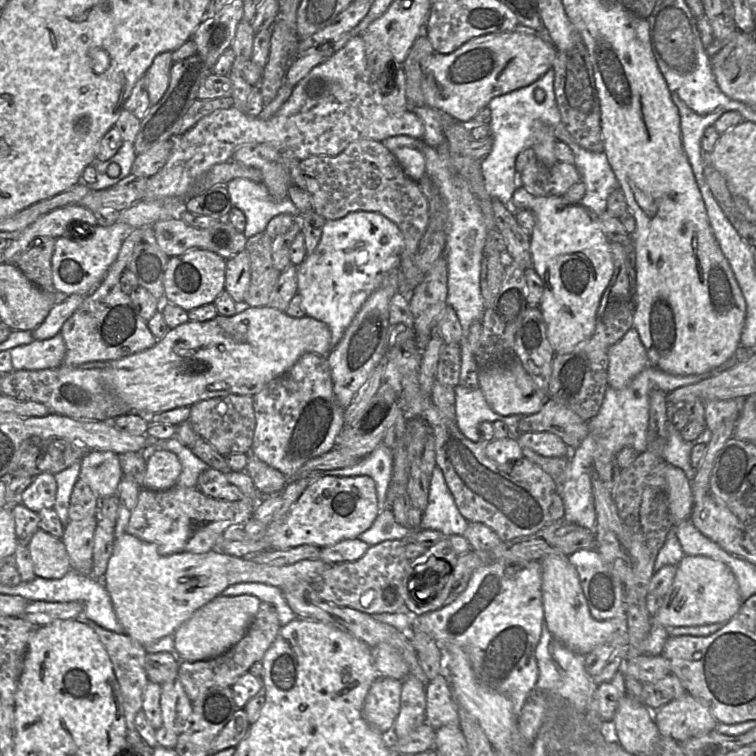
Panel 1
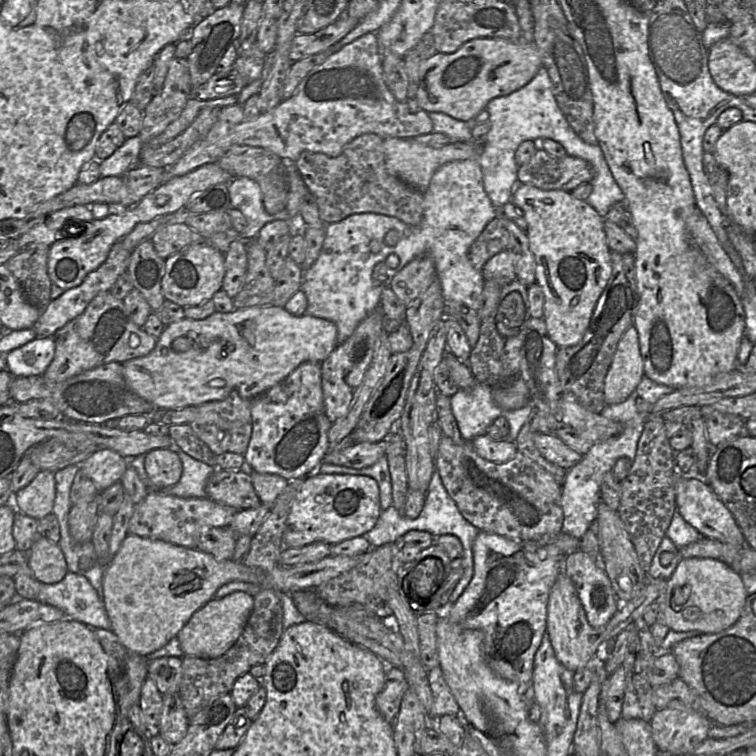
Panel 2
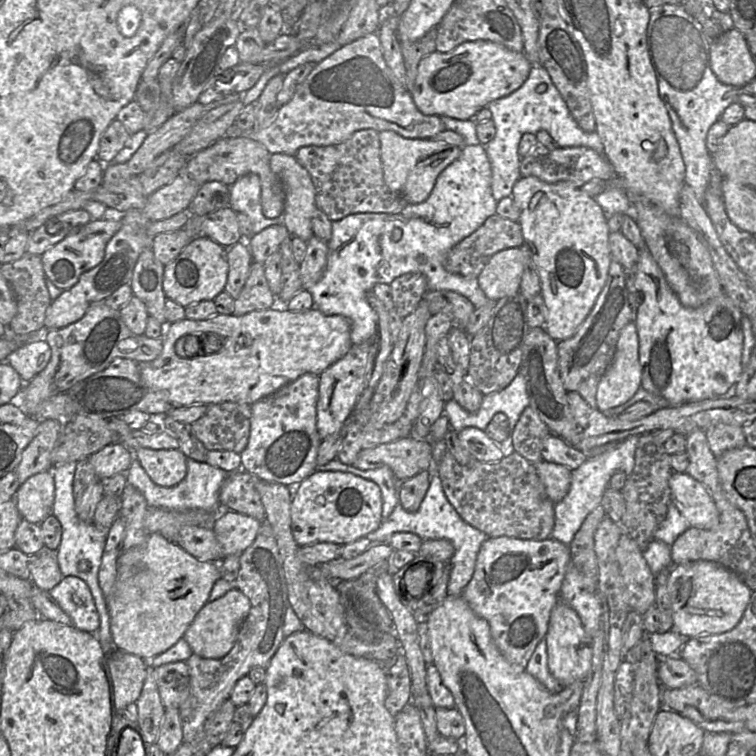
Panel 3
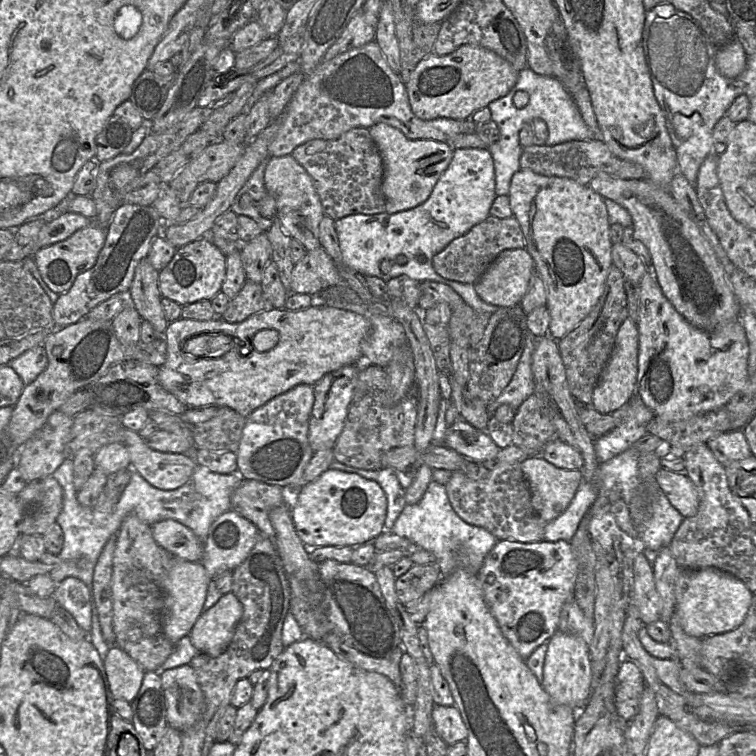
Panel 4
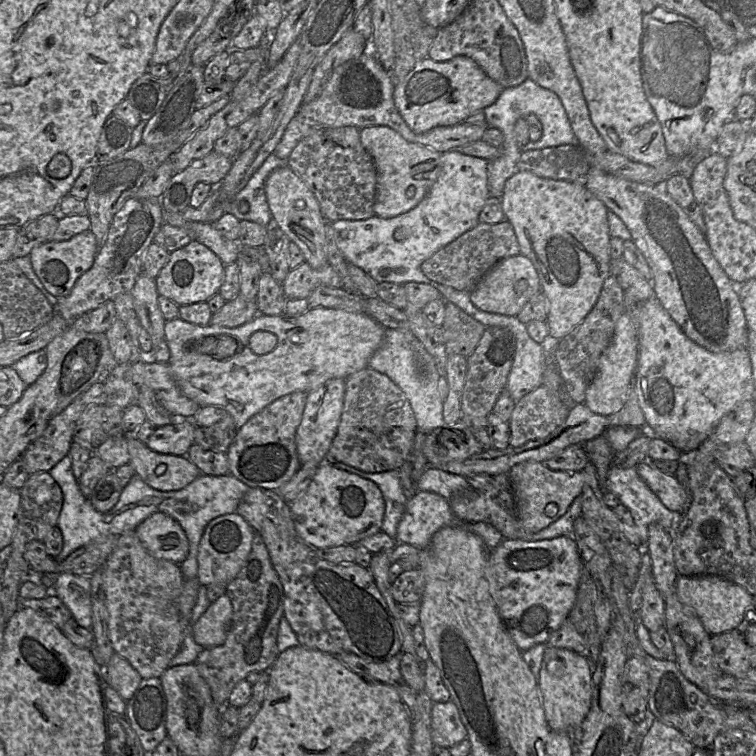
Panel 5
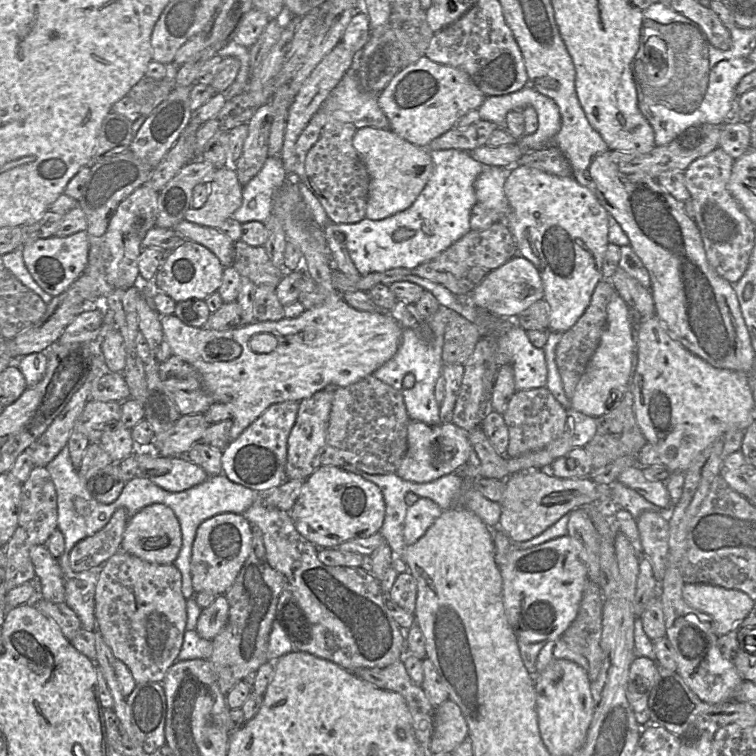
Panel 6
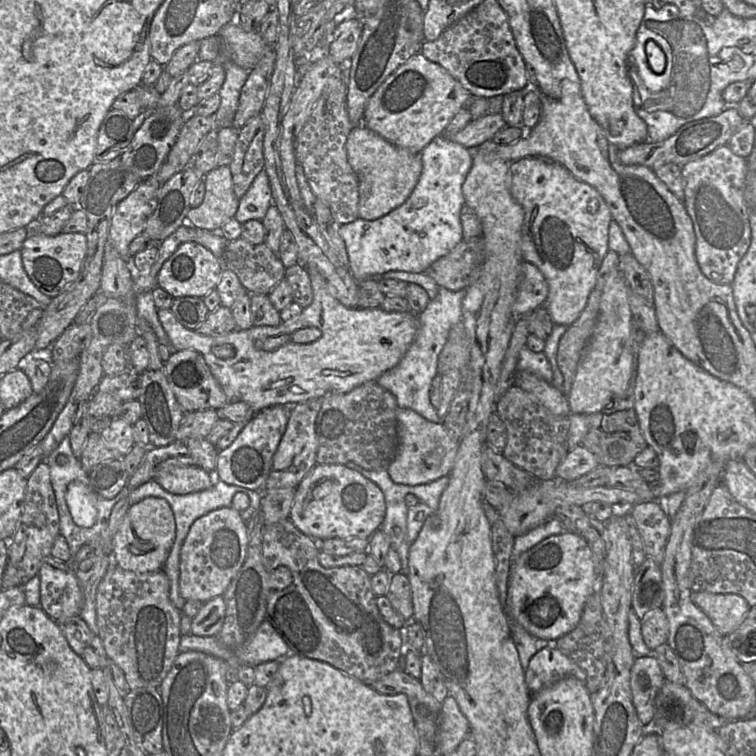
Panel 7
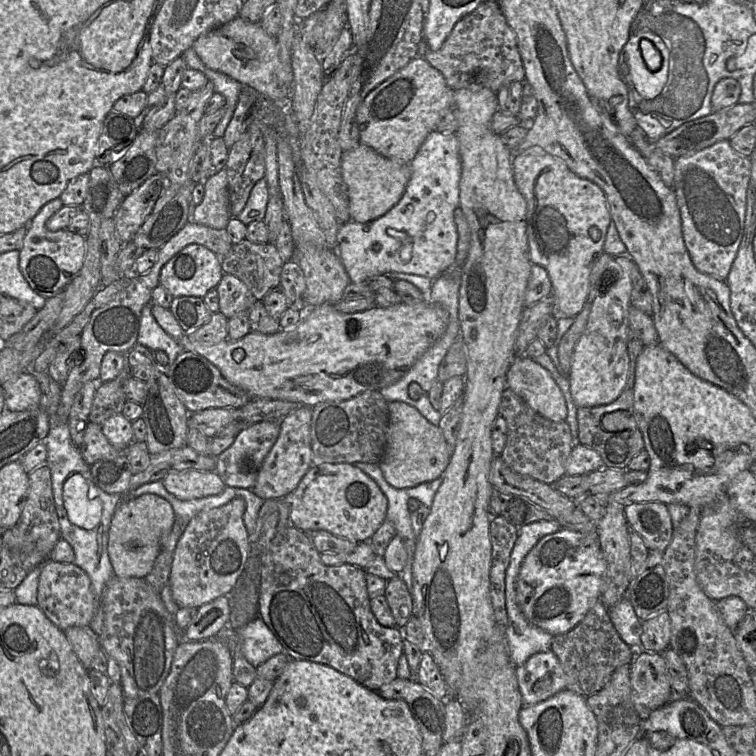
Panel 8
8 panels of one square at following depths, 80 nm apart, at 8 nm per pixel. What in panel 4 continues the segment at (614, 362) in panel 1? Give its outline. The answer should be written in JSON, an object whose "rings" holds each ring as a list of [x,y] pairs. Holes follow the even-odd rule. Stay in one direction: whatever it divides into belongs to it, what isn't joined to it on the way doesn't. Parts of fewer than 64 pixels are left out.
{"rings":[[[626,318],[618,329],[614,347],[593,391],[592,407],[600,413],[611,414],[624,406],[636,393],[638,376],[639,333],[637,325]]]}

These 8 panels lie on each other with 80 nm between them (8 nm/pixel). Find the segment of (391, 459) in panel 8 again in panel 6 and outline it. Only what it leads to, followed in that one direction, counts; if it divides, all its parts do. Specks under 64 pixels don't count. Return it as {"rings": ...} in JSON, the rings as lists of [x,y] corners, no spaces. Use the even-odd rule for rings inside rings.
{"rings":[[[410,420],[407,427],[407,451],[395,473],[406,481],[427,483],[459,471],[471,463],[473,456],[469,432],[464,429],[453,423],[429,425]]]}

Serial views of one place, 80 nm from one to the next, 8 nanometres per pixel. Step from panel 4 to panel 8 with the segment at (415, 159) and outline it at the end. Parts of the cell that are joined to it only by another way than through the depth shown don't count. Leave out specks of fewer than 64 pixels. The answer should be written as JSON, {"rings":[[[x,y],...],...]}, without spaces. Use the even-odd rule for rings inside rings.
{"rings":[[[364,144],[343,154],[341,173],[348,189],[351,221],[359,223],[373,221],[394,207],[402,198],[411,175],[409,164],[386,158]]]}

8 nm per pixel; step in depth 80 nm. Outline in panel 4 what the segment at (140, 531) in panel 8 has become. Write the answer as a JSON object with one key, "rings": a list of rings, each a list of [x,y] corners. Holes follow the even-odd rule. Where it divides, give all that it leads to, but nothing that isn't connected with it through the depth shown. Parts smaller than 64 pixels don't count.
{"rings":[[[168,519],[155,523],[151,529],[156,543],[172,557],[201,562],[204,543],[188,527]]]}

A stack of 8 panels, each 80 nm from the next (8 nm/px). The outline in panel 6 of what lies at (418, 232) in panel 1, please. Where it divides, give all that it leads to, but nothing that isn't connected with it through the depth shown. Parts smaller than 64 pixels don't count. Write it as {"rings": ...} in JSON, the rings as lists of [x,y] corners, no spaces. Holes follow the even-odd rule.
{"rings":[[[318,110],[299,135],[293,177],[302,181],[317,197],[334,224],[357,223],[366,218],[369,174],[352,144],[356,127]]]}

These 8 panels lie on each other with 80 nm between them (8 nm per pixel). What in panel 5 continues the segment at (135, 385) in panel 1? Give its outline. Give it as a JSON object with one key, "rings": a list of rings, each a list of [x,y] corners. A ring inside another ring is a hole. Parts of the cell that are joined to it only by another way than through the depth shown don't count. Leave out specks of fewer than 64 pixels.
{"rings":[[[309,308],[306,312],[302,313],[302,314],[299,314],[299,315],[294,315],[294,316],[290,316],[290,315],[287,315],[285,313],[281,314],[281,315],[273,315],[273,316],[270,316],[270,315],[263,315],[263,314],[258,314],[254,319],[252,319],[251,321],[239,326],[239,327],[235,327],[235,328],[229,328],[229,327],[223,327],[223,326],[219,326],[219,325],[213,325],[211,323],[209,323],[208,325],[205,325],[205,326],[201,326],[201,325],[197,325],[197,324],[193,324],[193,323],[190,323],[190,322],[187,322],[187,321],[184,321],[182,320],[181,318],[176,318],[176,319],[172,319],[172,320],[169,320],[169,321],[166,321],[165,323],[165,340],[168,344],[168,347],[170,349],[170,352],[171,352],[171,357],[170,357],[170,360],[169,360],[169,366],[172,370],[172,373],[173,373],[173,376],[176,380],[176,383],[178,385],[178,387],[180,388],[180,390],[182,391],[182,393],[187,396],[188,398],[190,398],[191,400],[195,401],[196,403],[198,403],[201,407],[203,406],[219,406],[221,408],[223,408],[224,410],[227,411],[228,414],[230,414],[233,418],[234,418],[234,421],[235,421],[235,424],[236,424],[236,428],[239,430],[242,426],[244,426],[246,424],[246,422],[252,417],[254,416],[255,414],[259,413],[261,410],[263,410],[266,406],[268,406],[269,404],[271,404],[273,401],[277,400],[278,398],[282,397],[282,396],[285,396],[287,394],[290,394],[290,393],[293,393],[293,392],[296,392],[296,391],[301,391],[301,392],[305,392],[306,394],[312,392],[313,390],[319,388],[321,385],[323,385],[325,382],[327,382],[328,380],[330,379],[334,379],[334,378],[344,378],[346,379],[347,377],[349,377],[351,374],[355,373],[355,372],[358,372],[362,369],[364,369],[365,367],[368,366],[368,362],[371,358],[371,356],[374,354],[374,352],[381,346],[383,340],[384,340],[384,332],[385,332],[385,328],[378,322],[376,321],[374,318],[372,318],[371,316],[369,316],[368,314],[366,313],[356,313],[356,312],[350,312],[350,311],[346,311],[346,310],[342,310],[342,309],[330,309],[330,308]],[[257,331],[268,331],[268,332],[271,332],[273,334],[275,334],[278,338],[278,343],[277,343],[277,346],[275,347],[274,350],[272,350],[271,352],[267,353],[267,354],[264,354],[264,355],[257,355],[255,354],[249,347],[249,341],[250,341],[250,337]],[[290,331],[297,331],[297,332],[304,332],[306,334],[306,341],[303,343],[303,344],[294,344],[292,343],[289,338],[288,338],[288,333]],[[220,335],[228,335],[228,336],[231,336],[233,337],[235,340],[236,340],[236,344],[239,345],[240,348],[237,348],[236,349],[236,345],[235,344],[232,344],[230,345],[228,343],[228,350],[226,352],[228,352],[233,346],[235,346],[235,354],[232,355],[231,357],[227,358],[227,359],[224,359],[224,360],[218,360],[217,358],[219,358],[219,356],[210,356],[210,351],[211,351],[211,348],[208,347],[208,354],[205,354],[205,353],[201,353],[199,352],[199,350],[193,348],[193,345],[197,344],[197,343],[200,343],[202,342],[205,338],[206,339],[206,342],[204,343],[204,346],[203,346],[203,349],[206,348],[206,345],[209,344],[209,343],[213,343],[217,340],[220,340],[218,339],[217,337],[220,336]]]}

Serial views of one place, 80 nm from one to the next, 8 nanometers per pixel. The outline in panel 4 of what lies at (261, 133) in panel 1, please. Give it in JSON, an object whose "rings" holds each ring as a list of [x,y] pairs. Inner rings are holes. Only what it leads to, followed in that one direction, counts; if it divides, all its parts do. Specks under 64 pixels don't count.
{"rings":[[[375,39],[329,61],[321,61],[311,74],[304,77],[285,111],[275,120],[280,121],[279,130],[268,150],[270,156],[276,157],[292,154],[295,148],[310,140],[333,140],[353,128],[370,128],[378,123],[398,129],[411,140],[447,142],[459,134],[476,133],[476,124],[471,119],[422,120],[415,116],[405,84],[389,67]]]}

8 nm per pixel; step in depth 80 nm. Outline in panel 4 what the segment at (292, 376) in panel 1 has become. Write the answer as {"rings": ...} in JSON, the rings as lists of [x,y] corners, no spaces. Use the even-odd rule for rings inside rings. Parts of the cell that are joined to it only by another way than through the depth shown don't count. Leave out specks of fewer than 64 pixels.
{"rings":[[[299,384],[254,410],[247,417],[236,451],[238,474],[244,479],[277,485],[287,491],[295,490],[314,454],[308,440],[313,404],[314,387]]]}

